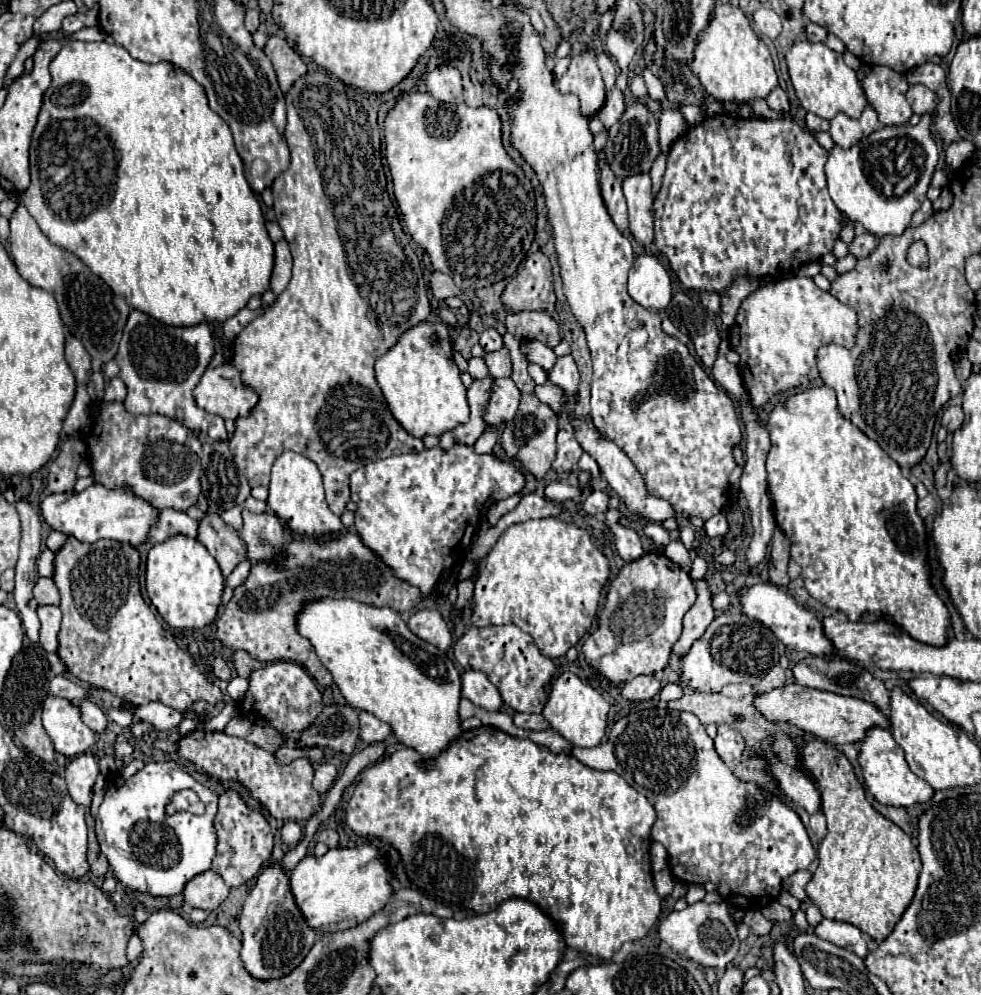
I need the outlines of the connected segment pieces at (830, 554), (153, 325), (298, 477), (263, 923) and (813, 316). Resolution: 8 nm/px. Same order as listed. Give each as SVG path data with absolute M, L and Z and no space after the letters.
M825 385L805 389L797 395L791 395L785 403L777 405L773 409L773 413L769 415L767 429L771 433L771 451L767 455L767 473L769 473L767 483L769 483L773 513L775 513L777 525L783 529L785 537L791 541L791 557L801 567L801 579L803 579L809 595L831 609L843 611L849 621L859 621L859 619L875 621L875 617L891 617L891 621L895 621L895 625L903 625L903 629L907 629L907 633L911 633L911 637L915 637L917 641L923 641L927 645L943 645L943 641L947 641L947 637L949 637L951 613L949 613L947 605L943 603L943 599L933 589L929 555L927 555L927 539L929 539L927 527L925 527L925 521L917 515L915 487L909 479L903 477L899 465L873 439L869 439L863 431L859 431L851 421L843 419L843 415L837 411L835 391Z
M133 309L123 329L119 351L115 355L115 361L121 369L119 377L127 385L127 411L135 415L161 413L181 421L193 431L209 435L213 441L227 439L223 419L199 409L191 395L191 391L199 383L199 377L207 369L213 351L213 337L207 323L199 323L195 327L169 327Z
M283 451L273 463L271 471L271 487L269 487L269 509L287 523L287 527L305 537L319 537L329 533L339 533L343 523L339 515L335 515L325 501L323 481L317 465L301 453Z
M271 863L259 873L257 883L241 909L239 923L243 931L241 959L245 969L257 979L275 979L291 973L317 939L317 933L307 925L303 913L299 913L289 887L289 873L279 863Z
M787 277L779 279L775 283L769 283L757 291L753 291L739 307L739 313L735 317L735 325L731 329L729 343L731 347L741 355L741 377L745 383L745 389L749 391L749 397L755 407L763 407L769 403L771 397L777 393L785 393L789 389L805 389L807 379L809 385L817 379L817 365L815 365L815 353L819 347L837 343L841 347L851 349L855 345L855 333L859 331L857 325L857 313L835 299L831 293L821 291L813 279L809 277Z

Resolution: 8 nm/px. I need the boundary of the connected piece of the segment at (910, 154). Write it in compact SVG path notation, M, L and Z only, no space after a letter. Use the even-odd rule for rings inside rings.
M923 115L915 127L909 123L879 127L877 133L861 139L851 149L841 149L839 145L833 147L825 165L829 195L839 211L869 233L877 237L901 235L925 199L937 159L939 151L931 137L929 115ZM865 157L879 157L879 167L865 163Z

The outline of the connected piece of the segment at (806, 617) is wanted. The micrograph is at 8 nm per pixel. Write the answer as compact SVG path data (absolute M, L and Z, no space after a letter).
M757 583L751 587L741 587L739 603L741 603L743 615L757 619L765 627L769 627L787 649L793 649L799 653L809 653L809 655L827 655L827 653L831 655L833 653L833 645L823 635L823 627L821 627L821 621L817 619L817 615L813 611L805 609L803 605L795 603L795 599L789 597L781 587L777 587L773 583Z

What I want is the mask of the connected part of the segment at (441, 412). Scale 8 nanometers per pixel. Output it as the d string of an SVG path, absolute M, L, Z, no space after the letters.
M427 321L401 335L399 343L375 363L377 383L393 417L413 437L441 435L469 421L467 391L451 357L451 333L441 321Z

